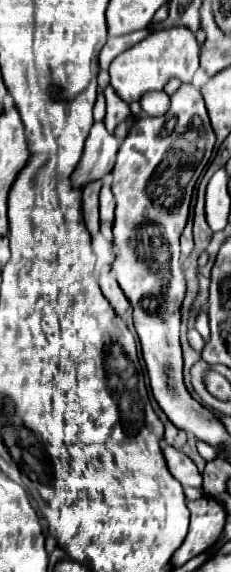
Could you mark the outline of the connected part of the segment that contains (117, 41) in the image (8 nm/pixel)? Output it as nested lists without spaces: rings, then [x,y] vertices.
[[[142,28],[140,32],[132,32],[132,34],[128,34],[128,36],[120,36],[120,38],[108,38],[108,42],[106,42],[106,46],[104,46],[104,50],[100,52],[100,66],[102,66],[102,70],[108,70],[108,66],[110,66],[110,62],[118,56],[118,54],[122,54],[126,48],[130,48],[132,44],[136,44],[136,42],[140,42],[144,36],[148,36],[152,30],[148,30],[148,28]]]

